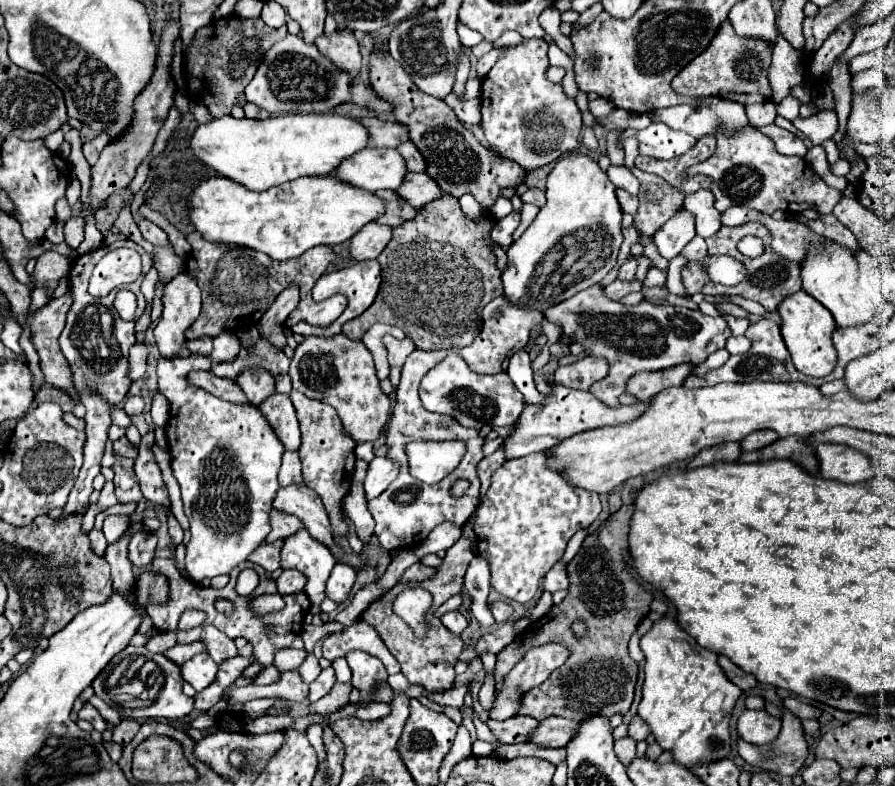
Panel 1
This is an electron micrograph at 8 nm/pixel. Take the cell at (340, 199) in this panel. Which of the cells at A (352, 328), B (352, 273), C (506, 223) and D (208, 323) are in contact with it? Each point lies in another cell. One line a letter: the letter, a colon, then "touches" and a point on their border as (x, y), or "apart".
A: apart
B: apart
C: apart
D: touches (258, 250)

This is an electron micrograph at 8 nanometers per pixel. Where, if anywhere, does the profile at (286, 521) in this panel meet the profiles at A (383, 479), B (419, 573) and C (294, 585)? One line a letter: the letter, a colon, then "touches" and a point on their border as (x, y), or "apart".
A: apart
B: apart
C: apart

